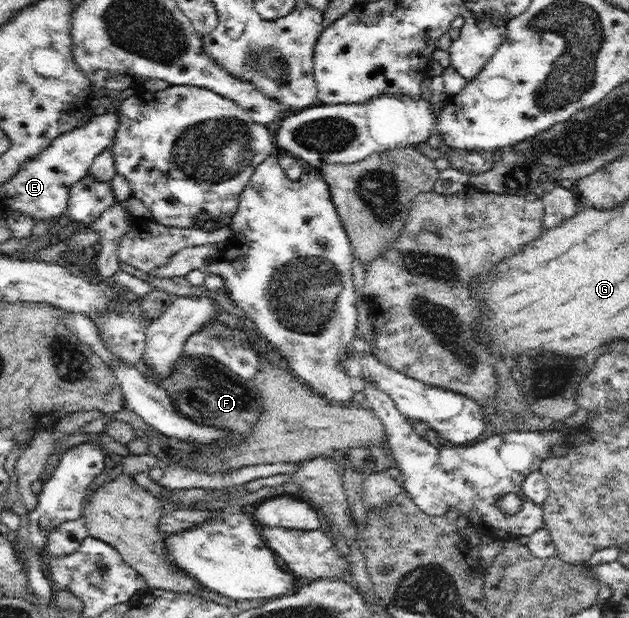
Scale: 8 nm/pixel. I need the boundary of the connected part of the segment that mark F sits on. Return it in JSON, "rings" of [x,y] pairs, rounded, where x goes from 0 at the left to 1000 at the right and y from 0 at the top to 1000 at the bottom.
{"rings":[[[291,571],[275,602],[258,608],[251,620],[266,631],[281,663],[318,688],[351,691],[390,704],[405,691],[412,668],[420,667],[415,639],[402,615],[382,610],[331,574],[299,576]]]}

